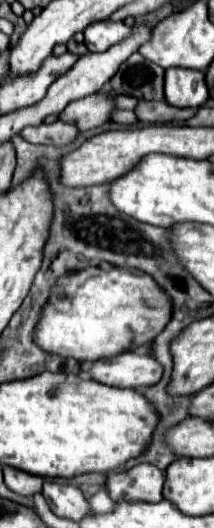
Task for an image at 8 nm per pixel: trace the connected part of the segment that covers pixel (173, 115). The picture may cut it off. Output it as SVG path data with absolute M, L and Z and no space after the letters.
M141 100L137 108L137 118L143 124L165 124L165 122L185 122L197 114L193 108L175 108L167 102L147 102Z

